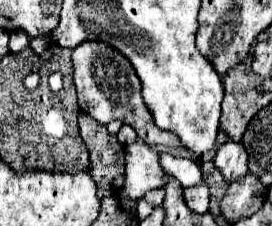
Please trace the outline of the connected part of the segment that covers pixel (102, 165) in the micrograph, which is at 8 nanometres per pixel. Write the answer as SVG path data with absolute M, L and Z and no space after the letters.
M89 114L79 116L79 128L89 150L89 174L97 184L97 196L111 196L115 178L117 190L125 184L125 146L119 144L115 134L107 132L105 124L99 124Z

